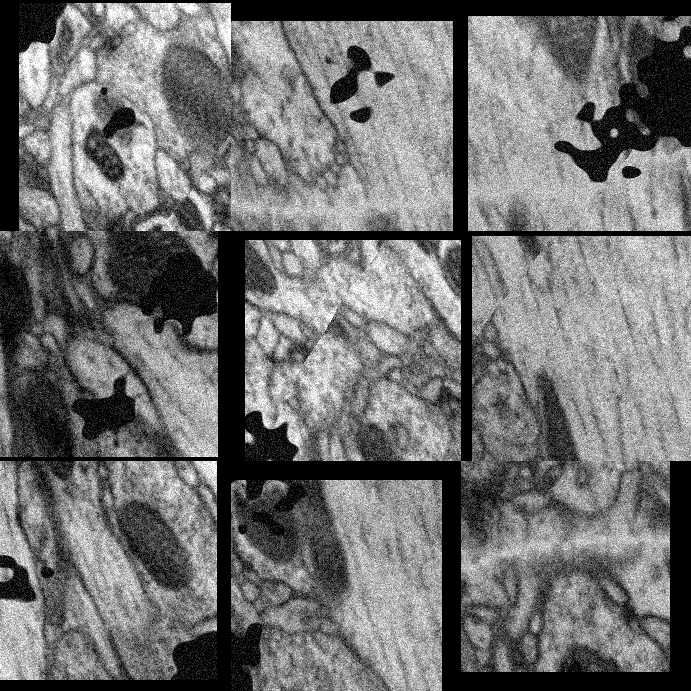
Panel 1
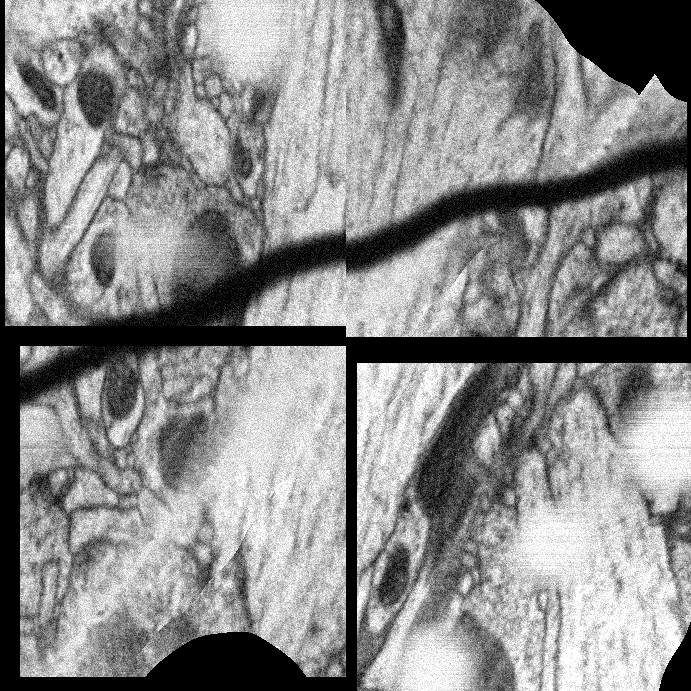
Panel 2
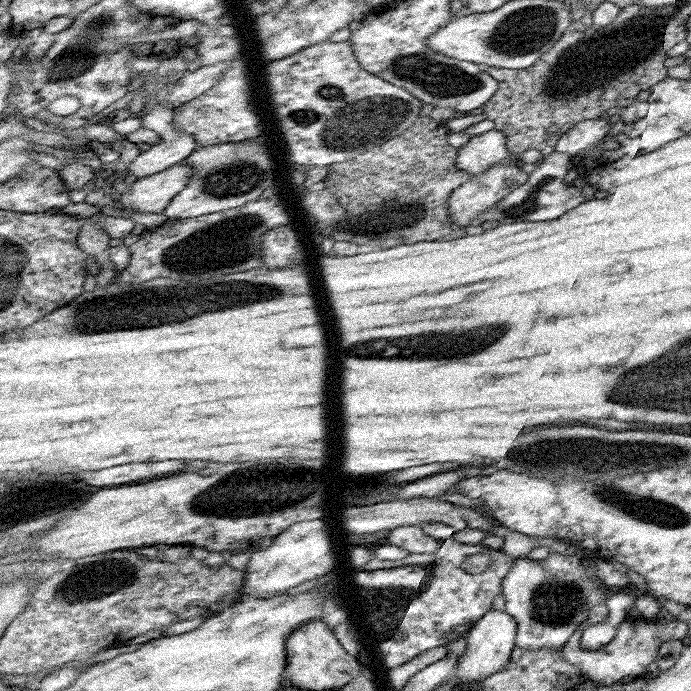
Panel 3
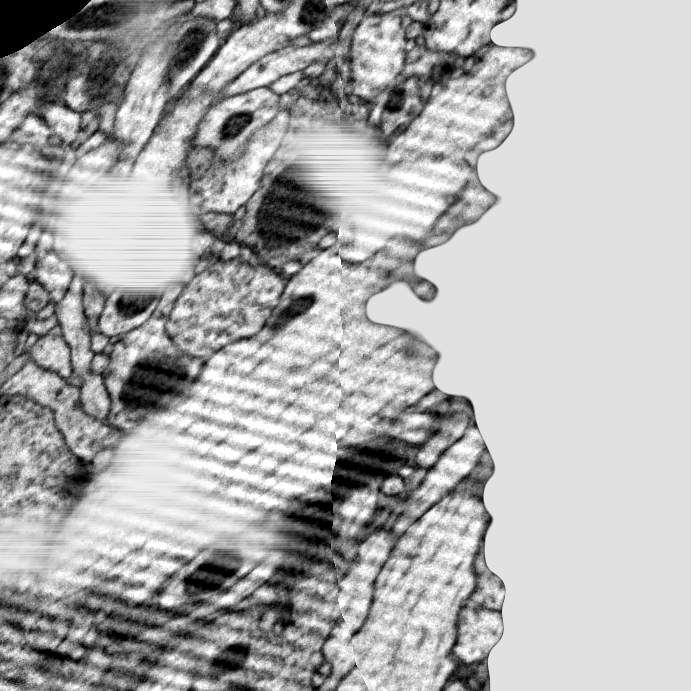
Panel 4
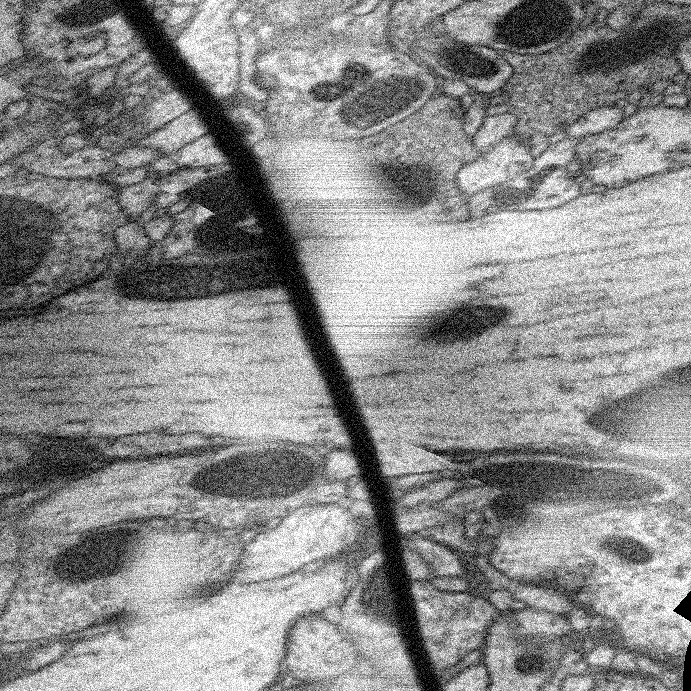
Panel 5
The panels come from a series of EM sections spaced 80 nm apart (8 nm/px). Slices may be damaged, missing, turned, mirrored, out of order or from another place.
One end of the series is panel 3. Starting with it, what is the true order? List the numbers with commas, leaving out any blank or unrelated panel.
3, 5, 1, 2, 4

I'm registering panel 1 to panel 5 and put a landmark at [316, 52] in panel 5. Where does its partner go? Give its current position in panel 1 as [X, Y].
[77, 188]

